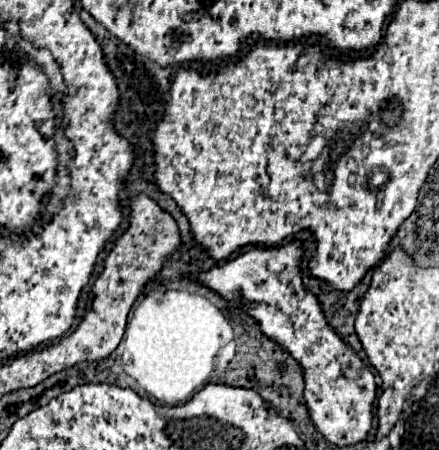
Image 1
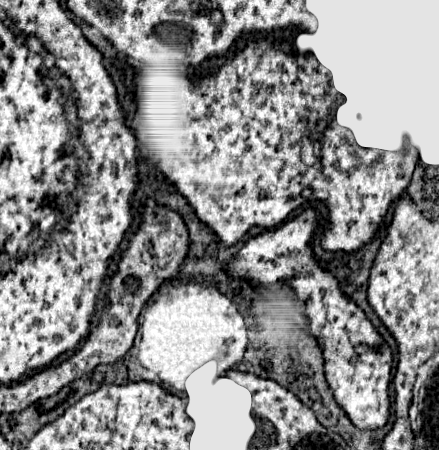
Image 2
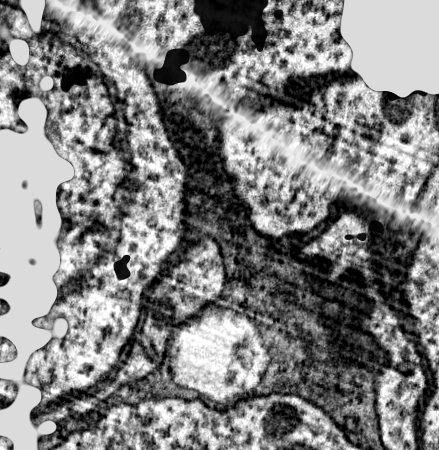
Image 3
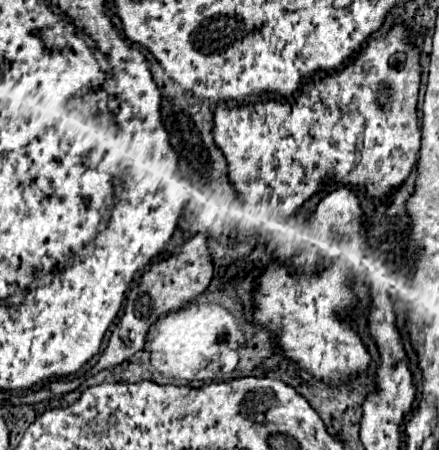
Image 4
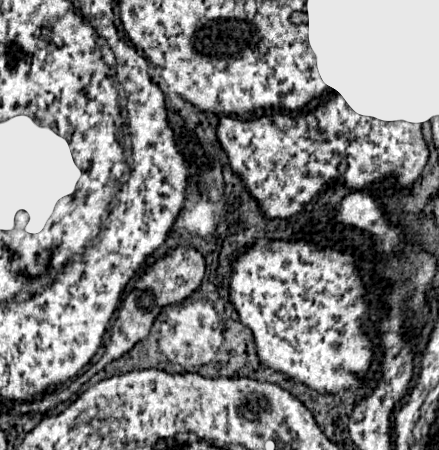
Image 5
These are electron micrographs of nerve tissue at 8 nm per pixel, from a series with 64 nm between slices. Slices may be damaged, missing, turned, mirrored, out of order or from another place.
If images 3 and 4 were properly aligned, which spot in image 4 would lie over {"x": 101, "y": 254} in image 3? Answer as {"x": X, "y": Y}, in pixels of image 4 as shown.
{"x": 82, "y": 236}

